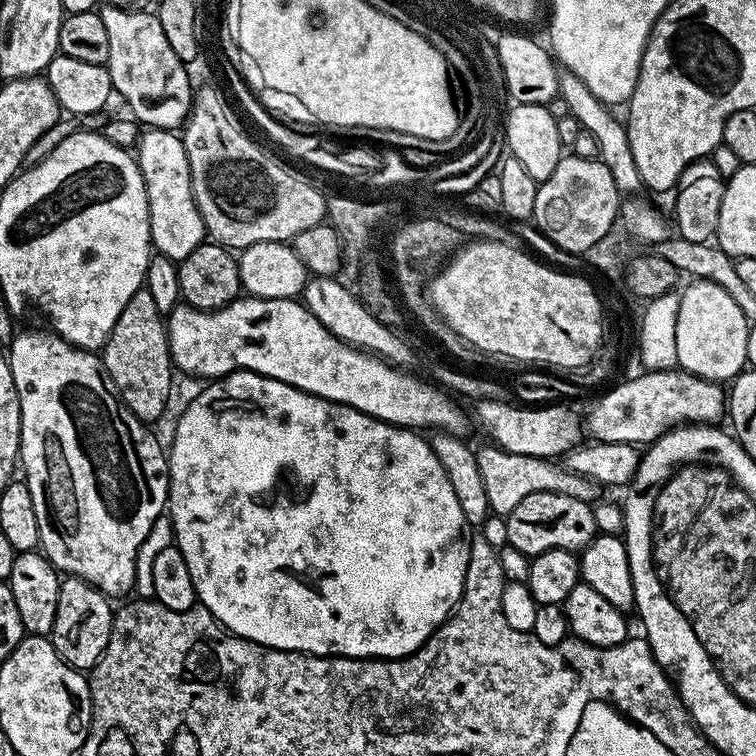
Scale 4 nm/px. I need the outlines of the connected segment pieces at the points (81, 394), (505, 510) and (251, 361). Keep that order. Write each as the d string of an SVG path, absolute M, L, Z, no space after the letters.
M17 331L6 355L20 399L19 467L34 498L43 555L57 573L93 584L109 598L132 592L136 555L154 522L165 515L168 502L168 458L145 421L124 405L114 382L95 351L76 348L62 337L45 332Z
M485 443L485 448L475 449L478 462L478 474L482 474L482 486L486 486L486 502L489 513L493 517L506 518L522 502L522 498L530 498L530 494L542 494L553 492L554 494L566 494L566 498L578 498L578 502L592 504L601 499L601 485L590 477L572 473L565 468L563 463L549 458L543 460L530 454L514 454L504 448L498 448L495 444Z
M244 294L231 300L225 308L213 312L199 312L198 309L180 302L167 313L166 327L173 365L179 371L181 368L192 376L219 378L237 370L257 372L260 376L286 382L303 392L345 404L354 410L362 410L367 416L384 420L387 424L399 424L402 428L424 430L424 427L428 427L458 437L463 437L468 428L468 420L464 417L463 410L451 400L453 397L443 387L431 388L426 381L419 380L416 376L407 376L404 373L407 371L389 364L371 352L343 344L335 334L326 330L326 326L322 326L322 322L318 322L318 318L314 318L312 311L305 308L299 299L271 300Z

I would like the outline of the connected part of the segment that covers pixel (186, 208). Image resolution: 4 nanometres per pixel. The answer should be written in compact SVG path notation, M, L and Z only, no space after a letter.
M148 128L134 148L137 164L146 186L152 247L159 255L177 262L205 243L204 219L196 205L190 182L190 162L186 158L184 141L175 131Z

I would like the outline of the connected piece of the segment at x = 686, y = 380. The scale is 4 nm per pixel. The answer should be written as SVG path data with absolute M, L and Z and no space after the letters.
M675 368L670 371L643 371L640 376L630 378L608 391L586 416L586 430L589 437L604 443L626 443L646 446L672 427L685 423L715 423L726 412L725 389L715 381L704 380L692 372Z

